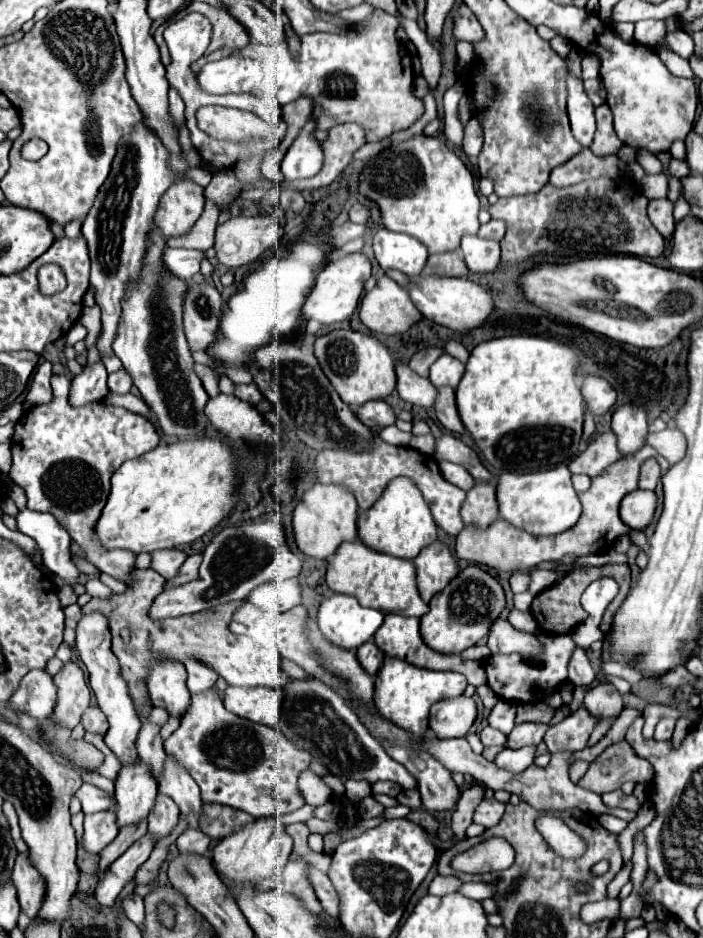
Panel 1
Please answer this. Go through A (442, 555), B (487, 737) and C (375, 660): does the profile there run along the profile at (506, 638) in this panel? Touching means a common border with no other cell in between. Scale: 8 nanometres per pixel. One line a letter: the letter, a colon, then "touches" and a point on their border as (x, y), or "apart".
A: apart
B: apart
C: apart

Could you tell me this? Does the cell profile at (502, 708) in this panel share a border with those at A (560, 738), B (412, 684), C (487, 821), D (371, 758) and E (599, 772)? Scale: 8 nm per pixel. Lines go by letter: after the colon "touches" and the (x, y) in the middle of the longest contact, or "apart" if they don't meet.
A: apart
B: apart
C: apart
D: apart
E: apart

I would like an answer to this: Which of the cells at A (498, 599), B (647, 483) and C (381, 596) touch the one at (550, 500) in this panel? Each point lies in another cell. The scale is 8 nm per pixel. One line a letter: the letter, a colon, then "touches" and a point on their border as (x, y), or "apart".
A: apart
B: apart
C: apart

